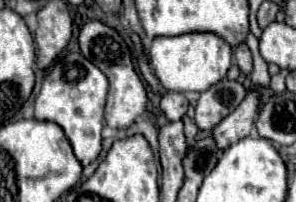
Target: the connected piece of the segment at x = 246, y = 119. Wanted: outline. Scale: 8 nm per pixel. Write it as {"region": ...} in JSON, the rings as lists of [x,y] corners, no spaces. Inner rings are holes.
{"region":[[[251,90],[243,98],[243,102],[213,128],[213,138],[219,150],[225,150],[227,146],[235,144],[237,140],[249,134],[257,116],[257,106],[259,106],[259,90]]]}

